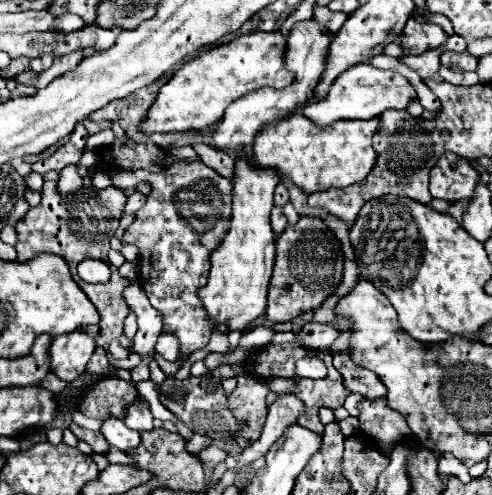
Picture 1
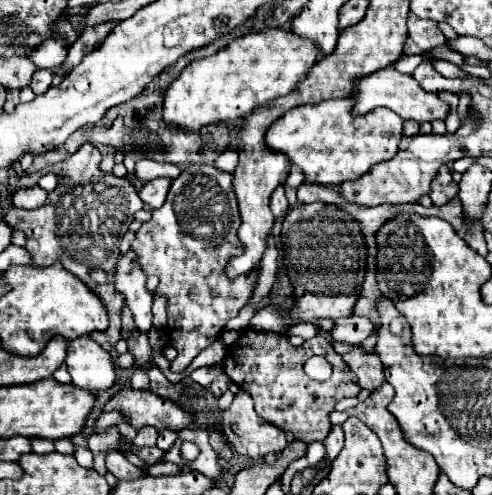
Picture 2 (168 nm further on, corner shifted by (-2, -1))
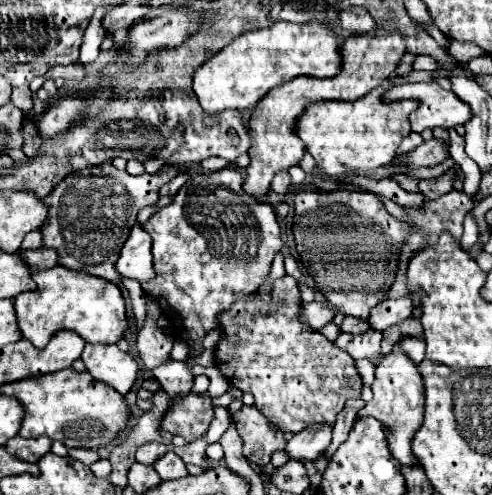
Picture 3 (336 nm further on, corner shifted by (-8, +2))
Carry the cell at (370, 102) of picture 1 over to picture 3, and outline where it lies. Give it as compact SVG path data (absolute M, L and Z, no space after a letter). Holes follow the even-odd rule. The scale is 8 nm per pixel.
M392 83L382 95L382 103L412 99L418 103L416 111L410 113L412 131L456 127L470 119L470 107L456 99L452 91L444 91L438 83Z

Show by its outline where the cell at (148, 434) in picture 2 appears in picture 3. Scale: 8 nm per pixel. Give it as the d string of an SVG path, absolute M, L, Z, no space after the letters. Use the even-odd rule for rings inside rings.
M150 441L150 443L144 443L138 447L136 451L136 461L138 463L146 463L146 465L152 465L158 457L162 457L164 453L168 451L168 447L164 443L156 443L156 441Z

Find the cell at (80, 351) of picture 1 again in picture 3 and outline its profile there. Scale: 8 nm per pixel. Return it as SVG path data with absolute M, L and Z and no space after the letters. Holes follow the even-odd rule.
M86 343L82 351L82 361L86 365L86 371L98 383L106 383L122 395L132 389L138 365L128 353L120 351L116 345Z

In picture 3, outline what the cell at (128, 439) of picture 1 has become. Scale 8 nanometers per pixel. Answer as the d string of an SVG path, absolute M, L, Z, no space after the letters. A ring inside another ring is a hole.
M168 451L160 459L156 459L154 469L158 471L158 475L162 479L180 479L180 477L186 477L188 475L184 461L176 453L172 453L172 451Z

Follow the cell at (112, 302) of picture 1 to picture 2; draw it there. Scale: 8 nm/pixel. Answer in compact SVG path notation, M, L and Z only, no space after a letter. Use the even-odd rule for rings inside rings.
M82 144L80 150L76 154L72 154L68 160L48 166L36 174L32 174L32 178L40 178L48 172L52 172L56 176L64 176L66 180L62 184L58 184L52 192L48 192L48 198L44 202L44 206L34 208L34 210L24 210L24 208L16 208L12 204L12 196L18 192L18 188L28 188L34 184L26 184L24 180L30 178L20 178L16 174L8 176L8 188L10 188L10 208L6 210L6 222L12 228L18 228L26 234L28 242L26 242L26 250L32 256L34 266L50 266L56 260L62 262L62 266L72 272L74 276L78 276L86 286L90 284L90 290L94 290L102 302L108 308L108 316L110 316L110 326L104 332L94 332L92 338L96 342L110 342L116 344L120 340L120 308L124 304L124 296L118 294L114 290L114 266L120 258L120 248L114 246L106 246L110 238L118 240L124 236L124 232L130 228L132 220L134 220L134 212L140 210L144 206L144 202L140 200L136 188L132 186L130 180L126 178L116 178L114 174L106 174L100 170L100 160L102 154L98 152L96 146L92 144ZM82 172L84 176L80 176L80 180L76 180L76 176ZM24 182L24 184L22 184ZM90 270L104 270L110 278L106 284L98 286L94 280L90 280Z

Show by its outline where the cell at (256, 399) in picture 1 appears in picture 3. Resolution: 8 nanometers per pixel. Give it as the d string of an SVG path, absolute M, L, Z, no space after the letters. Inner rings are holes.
M244 405L240 411L232 413L232 421L244 441L244 457L248 461L264 467L270 463L276 449L284 449L286 439L282 437L282 431L276 431L254 405Z

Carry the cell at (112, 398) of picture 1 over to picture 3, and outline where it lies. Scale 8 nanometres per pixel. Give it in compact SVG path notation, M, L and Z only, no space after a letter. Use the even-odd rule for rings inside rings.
M188 393L170 401L168 411L160 421L160 429L180 435L186 441L194 441L208 431L208 425L214 417L214 407L208 395Z

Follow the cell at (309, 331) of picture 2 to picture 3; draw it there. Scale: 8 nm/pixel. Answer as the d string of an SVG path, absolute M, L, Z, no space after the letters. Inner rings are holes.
M368 329L366 333L360 333L360 335L340 333L334 341L334 345L338 345L342 351L350 353L356 361L368 359L372 363L380 363L384 359L384 355L380 351L380 343L382 343L382 333L372 331L372 329Z

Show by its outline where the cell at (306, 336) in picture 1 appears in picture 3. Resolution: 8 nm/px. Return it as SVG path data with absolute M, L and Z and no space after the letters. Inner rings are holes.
M410 297L388 299L384 303L378 303L372 309L372 315L368 317L368 325L370 325L370 329L384 331L384 329L408 319L410 313L412 313L412 299Z

